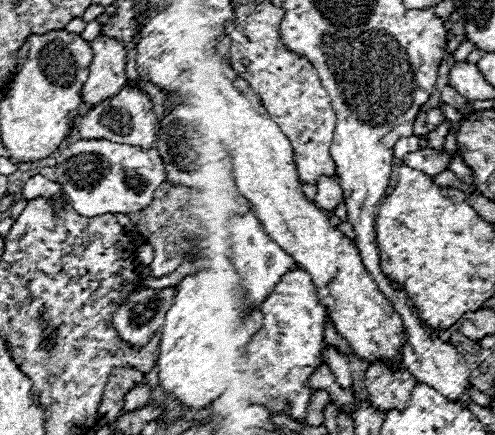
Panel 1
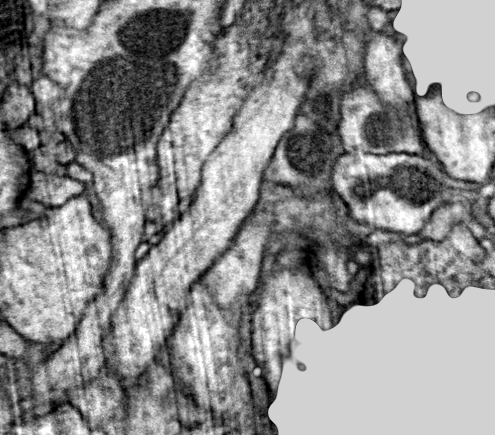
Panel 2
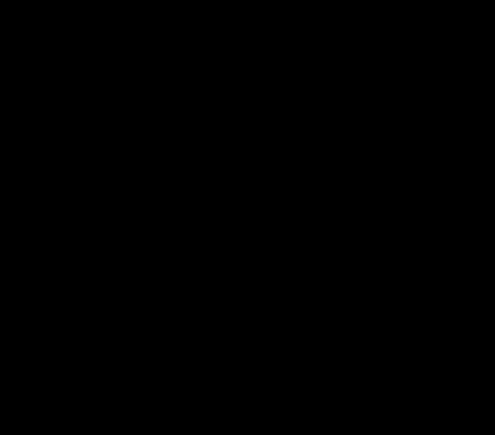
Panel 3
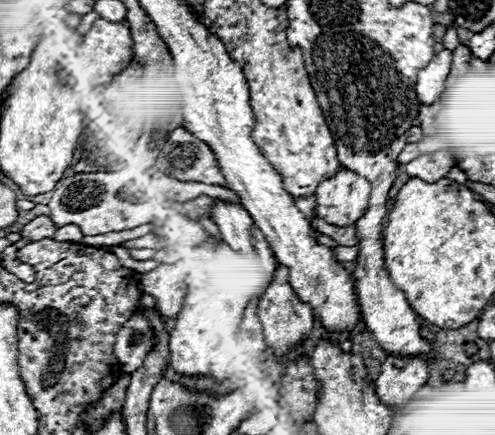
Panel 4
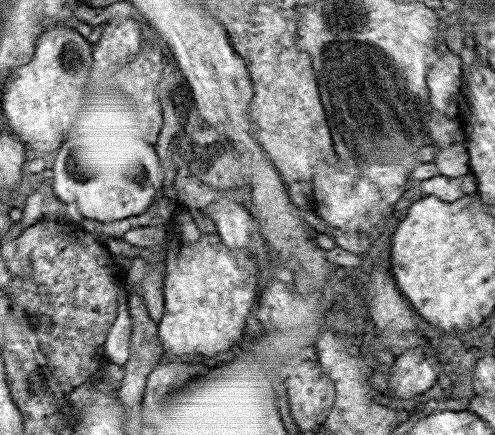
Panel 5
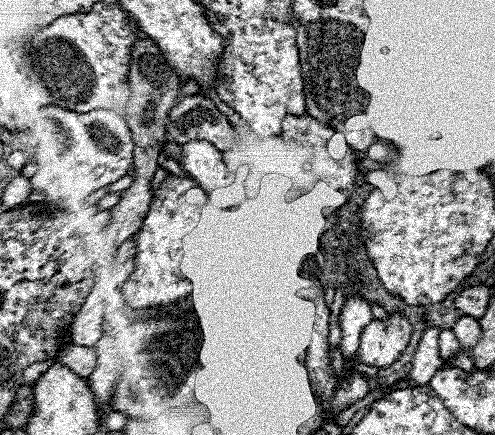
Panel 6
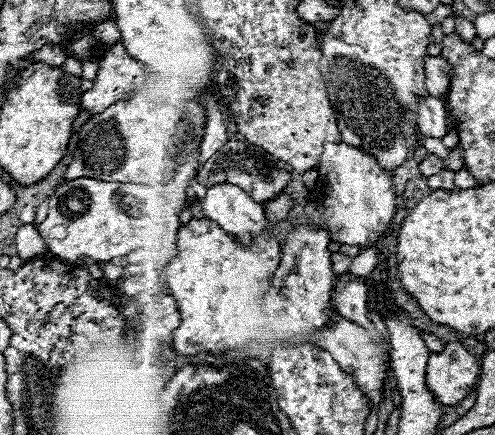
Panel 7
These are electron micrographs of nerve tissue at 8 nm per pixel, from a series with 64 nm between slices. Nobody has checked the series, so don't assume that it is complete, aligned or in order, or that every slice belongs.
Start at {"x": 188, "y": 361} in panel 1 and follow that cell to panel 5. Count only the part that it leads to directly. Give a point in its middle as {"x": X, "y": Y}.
{"x": 208, "y": 295}

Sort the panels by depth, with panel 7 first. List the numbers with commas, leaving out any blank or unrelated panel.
7, 6, 5, 4, 2, 1

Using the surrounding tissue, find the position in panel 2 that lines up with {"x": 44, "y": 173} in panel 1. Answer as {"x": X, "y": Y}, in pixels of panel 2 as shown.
{"x": 452, "y": 193}

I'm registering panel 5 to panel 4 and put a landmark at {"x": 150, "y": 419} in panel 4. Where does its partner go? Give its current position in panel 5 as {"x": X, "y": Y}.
{"x": 144, "y": 407}

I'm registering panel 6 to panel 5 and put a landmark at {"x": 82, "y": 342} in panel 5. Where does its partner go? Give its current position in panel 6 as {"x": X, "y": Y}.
{"x": 48, "y": 323}

